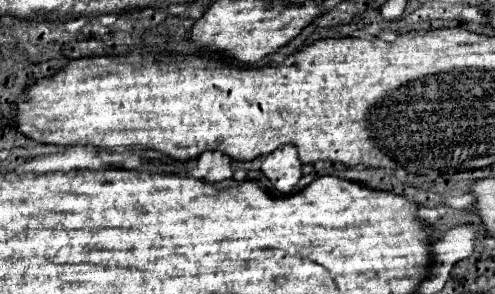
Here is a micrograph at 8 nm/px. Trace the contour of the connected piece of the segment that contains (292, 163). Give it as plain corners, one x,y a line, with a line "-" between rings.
284,144
268,154
262,162
262,172
278,192
288,194
302,178
302,162
298,158
296,146

